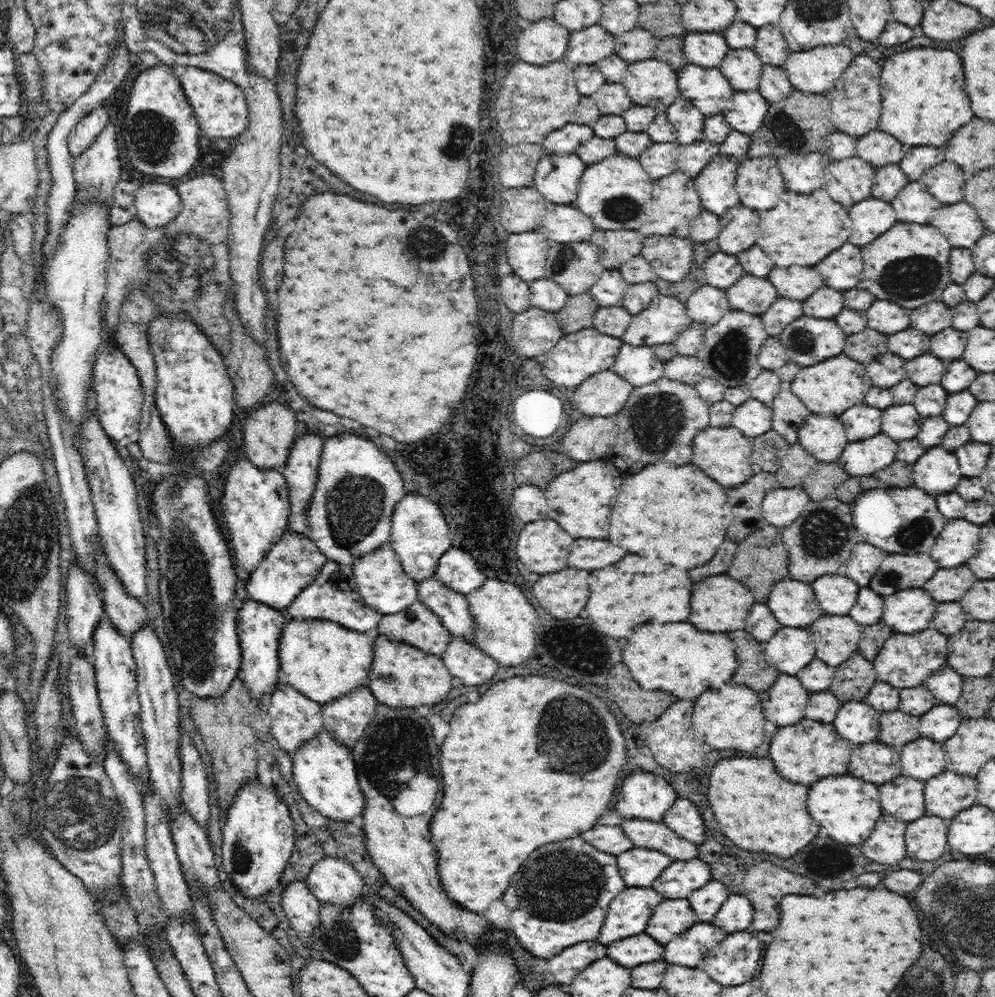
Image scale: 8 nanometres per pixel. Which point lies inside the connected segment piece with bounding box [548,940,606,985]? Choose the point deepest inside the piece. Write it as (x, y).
(571, 961)

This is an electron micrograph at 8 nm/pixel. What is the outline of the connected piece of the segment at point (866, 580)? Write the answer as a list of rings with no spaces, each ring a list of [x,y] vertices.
[[[860,539],[846,562],[842,573],[854,580],[860,587],[868,587],[872,578],[878,572],[878,567],[889,553]]]

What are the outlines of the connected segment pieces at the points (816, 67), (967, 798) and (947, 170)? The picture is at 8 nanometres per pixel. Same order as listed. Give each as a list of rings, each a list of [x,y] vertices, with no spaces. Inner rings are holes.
[[[848,43],[820,45],[810,51],[789,50],[782,67],[796,91],[825,94],[840,80],[840,74],[854,60]]]
[[[944,770],[939,775],[925,780],[925,815],[940,816],[947,821],[976,802],[977,782],[975,777],[960,776]]]
[[[944,159],[944,162],[926,169],[920,180],[926,183],[928,192],[936,200],[943,204],[956,204],[963,200],[964,176],[958,163]]]

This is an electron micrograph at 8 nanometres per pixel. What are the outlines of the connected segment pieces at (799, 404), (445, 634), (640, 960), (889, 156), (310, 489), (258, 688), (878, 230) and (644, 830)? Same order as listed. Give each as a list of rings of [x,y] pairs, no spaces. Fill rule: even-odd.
[[[781,381],[780,392],[771,403],[773,419],[771,425],[790,445],[798,440],[798,430],[811,413],[806,405],[791,391],[791,383]]]
[[[419,600],[403,612],[383,615],[377,631],[394,642],[411,644],[437,656],[446,650],[453,637],[440,618]]]
[[[648,934],[630,936],[628,940],[620,940],[620,942],[608,946],[608,958],[616,960],[618,964],[622,964],[626,968],[662,960],[662,956],[664,956],[664,946],[660,946]]]
[[[874,130],[857,138],[855,154],[877,168],[887,164],[899,164],[905,148],[906,146],[900,146],[894,136]]]
[[[304,432],[301,437],[294,440],[292,448],[290,448],[290,452],[288,452],[288,460],[286,460],[286,466],[283,468],[282,473],[288,483],[289,501],[291,504],[287,531],[293,532],[293,534],[310,536],[310,527],[308,527],[307,521],[308,513],[306,513],[306,510],[308,510],[308,504],[310,504],[312,494],[314,494],[314,488],[316,488],[318,466],[324,441],[325,438],[322,435],[316,436],[314,432],[310,432],[310,434]]]
[[[247,598],[237,614],[237,635],[241,648],[241,667],[239,670],[242,674],[241,679],[243,684],[254,694],[254,700],[268,702],[271,693],[274,692],[283,678],[279,663],[279,640],[285,626],[282,620],[284,613],[268,606],[267,603],[260,603]]]
[[[874,196],[854,204],[850,210],[850,220],[852,244],[870,244],[898,222],[892,204]]]
[[[626,818],[619,825],[634,847],[658,850],[674,860],[692,860],[699,857],[696,843],[677,835],[664,822]]]

